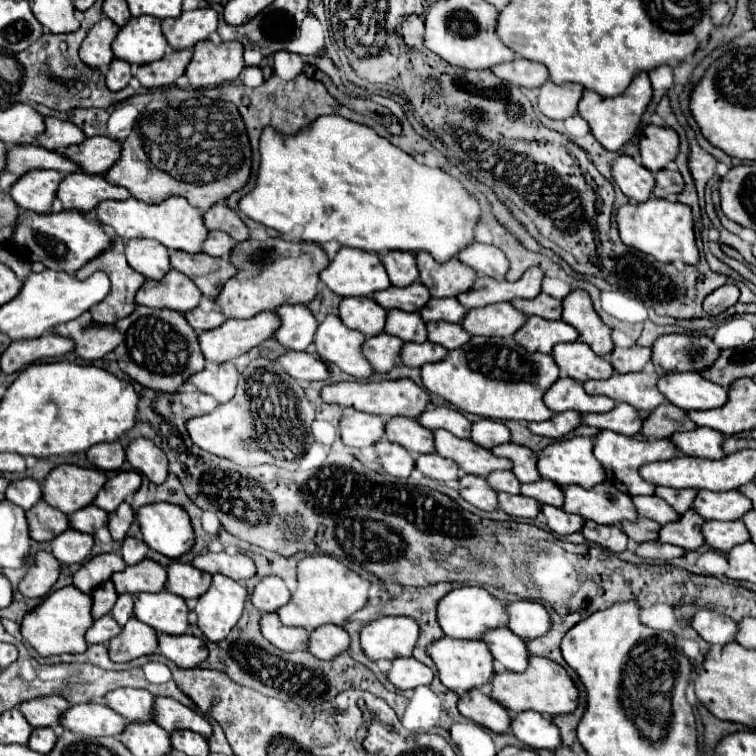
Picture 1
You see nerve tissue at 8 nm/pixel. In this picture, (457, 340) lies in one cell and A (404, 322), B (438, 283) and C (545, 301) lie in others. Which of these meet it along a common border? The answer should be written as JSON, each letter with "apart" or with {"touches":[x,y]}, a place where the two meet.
{"A":{"touches":[426,331]},"B":"apart","C":"apart"}

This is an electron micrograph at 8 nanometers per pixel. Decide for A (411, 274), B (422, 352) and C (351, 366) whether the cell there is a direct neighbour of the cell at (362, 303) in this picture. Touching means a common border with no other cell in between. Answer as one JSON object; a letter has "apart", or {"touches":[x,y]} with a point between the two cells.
{"A":"apart","B":"apart","C":{"touches":[351,327]}}

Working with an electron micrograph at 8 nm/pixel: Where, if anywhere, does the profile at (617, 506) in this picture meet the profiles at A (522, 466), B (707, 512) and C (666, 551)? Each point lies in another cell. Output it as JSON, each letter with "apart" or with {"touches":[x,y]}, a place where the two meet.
{"A":"apart","B":"apart","C":"apart"}

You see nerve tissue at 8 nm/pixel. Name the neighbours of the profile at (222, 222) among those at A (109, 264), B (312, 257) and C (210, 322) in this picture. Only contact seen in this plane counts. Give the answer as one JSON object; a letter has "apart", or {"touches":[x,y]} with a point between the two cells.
{"A":"apart","B":{"touches":[243,240]},"C":"apart"}

